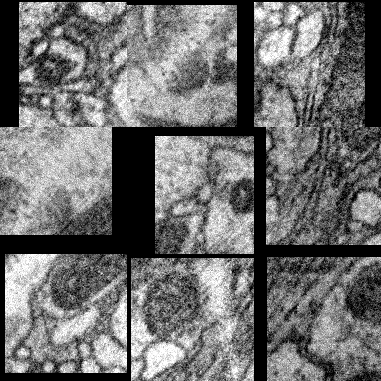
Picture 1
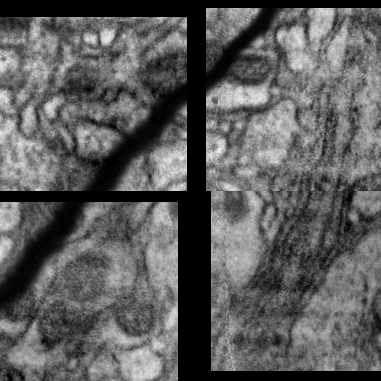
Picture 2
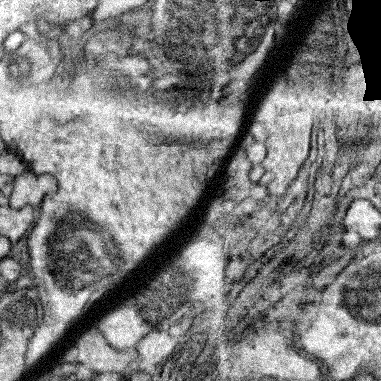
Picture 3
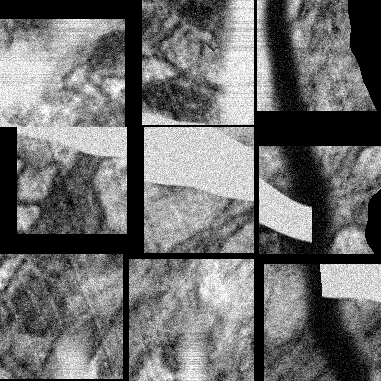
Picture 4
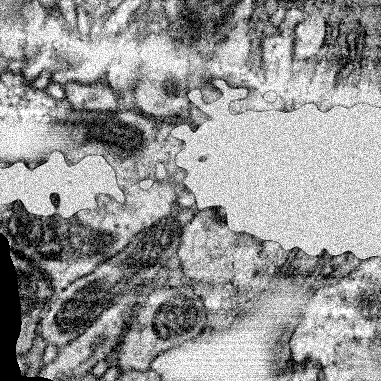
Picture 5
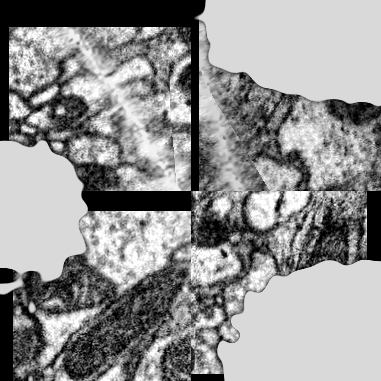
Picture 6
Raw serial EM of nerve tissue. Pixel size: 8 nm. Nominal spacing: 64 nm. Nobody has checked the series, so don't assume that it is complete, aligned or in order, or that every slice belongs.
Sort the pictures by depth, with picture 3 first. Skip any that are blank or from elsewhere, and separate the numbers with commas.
3, 1, 6, 5, 4, 2

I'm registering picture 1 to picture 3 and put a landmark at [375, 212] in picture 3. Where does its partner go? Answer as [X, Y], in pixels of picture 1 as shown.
[379, 201]

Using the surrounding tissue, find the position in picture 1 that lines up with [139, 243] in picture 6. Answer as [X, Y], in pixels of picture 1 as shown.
[105, 162]

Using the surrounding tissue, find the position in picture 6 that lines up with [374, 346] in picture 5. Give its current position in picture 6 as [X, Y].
[358, 141]

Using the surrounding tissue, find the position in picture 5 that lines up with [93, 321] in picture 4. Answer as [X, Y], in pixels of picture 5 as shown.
[83, 299]

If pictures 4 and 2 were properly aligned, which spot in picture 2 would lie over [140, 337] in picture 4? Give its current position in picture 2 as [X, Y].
[87, 296]

